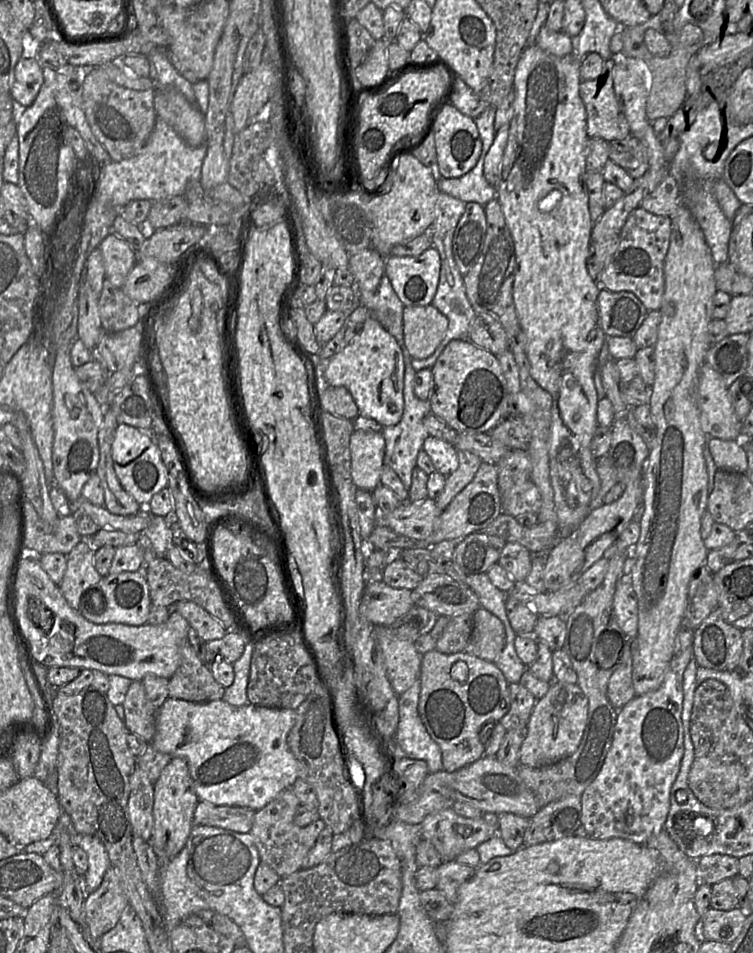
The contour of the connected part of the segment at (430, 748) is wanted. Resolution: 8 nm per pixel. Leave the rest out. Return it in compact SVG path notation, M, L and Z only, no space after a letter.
M417 680L398 696L399 722L392 750L397 755L425 761L429 773L438 772L443 770L442 753L418 714L419 695L420 682Z

